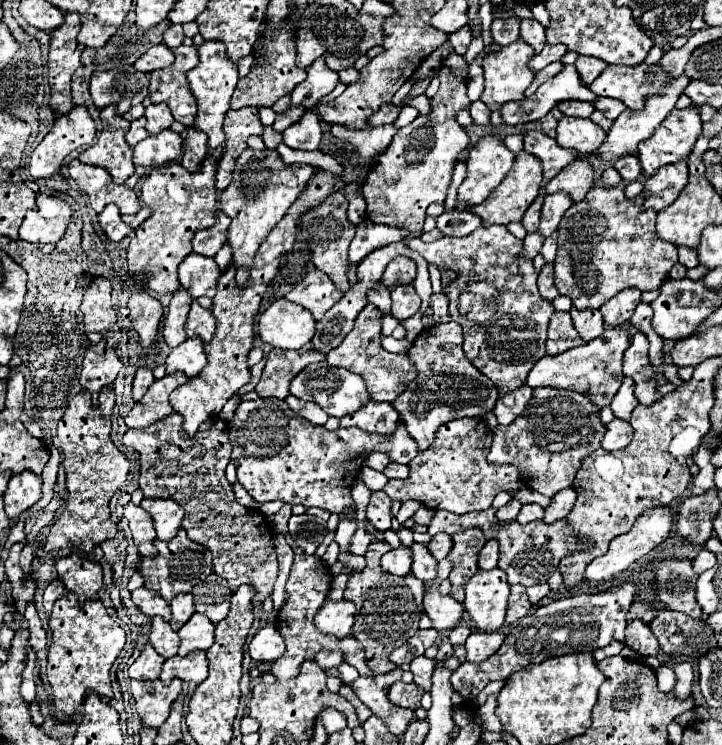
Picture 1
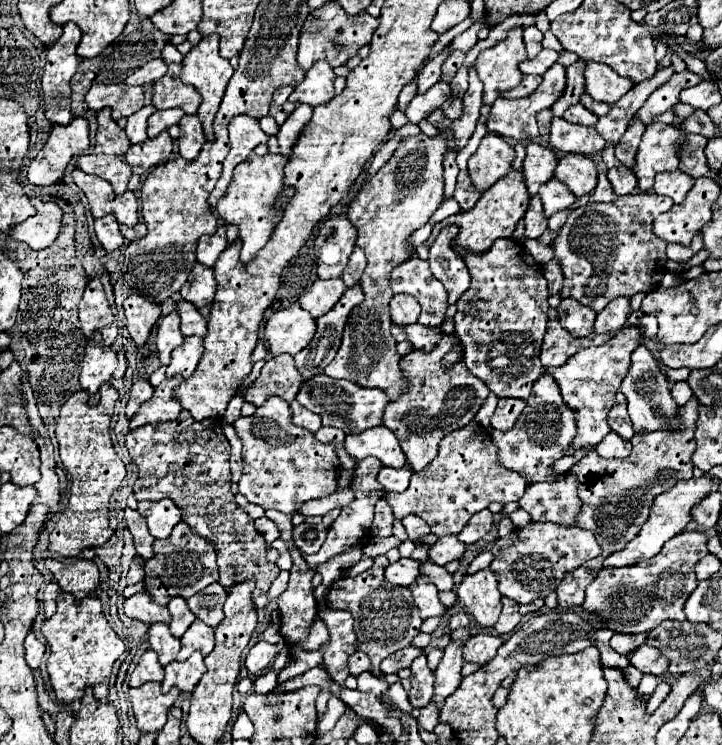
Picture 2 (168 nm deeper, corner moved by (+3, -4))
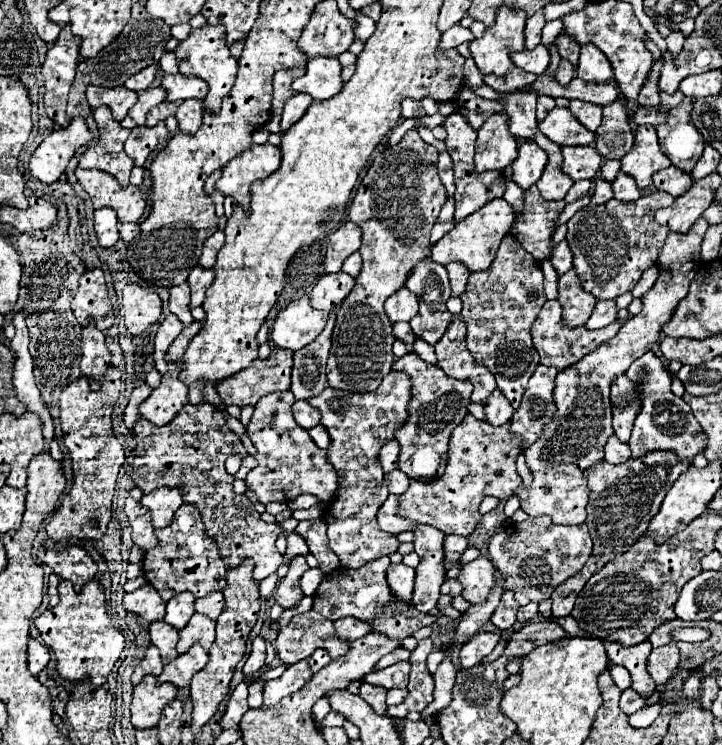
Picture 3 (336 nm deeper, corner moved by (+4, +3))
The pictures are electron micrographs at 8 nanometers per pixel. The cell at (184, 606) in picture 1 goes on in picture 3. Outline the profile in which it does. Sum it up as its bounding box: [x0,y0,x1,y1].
[164,591,194,629]

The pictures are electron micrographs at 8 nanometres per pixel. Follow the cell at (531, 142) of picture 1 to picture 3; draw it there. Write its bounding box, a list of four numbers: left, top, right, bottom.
[510,141,548,189]

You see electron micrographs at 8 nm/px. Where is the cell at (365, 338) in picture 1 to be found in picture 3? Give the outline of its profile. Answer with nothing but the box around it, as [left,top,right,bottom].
[326,128,448,393]

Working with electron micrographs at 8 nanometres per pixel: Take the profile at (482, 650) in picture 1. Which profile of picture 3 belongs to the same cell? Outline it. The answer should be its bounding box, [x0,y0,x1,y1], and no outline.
[460,633,500,669]

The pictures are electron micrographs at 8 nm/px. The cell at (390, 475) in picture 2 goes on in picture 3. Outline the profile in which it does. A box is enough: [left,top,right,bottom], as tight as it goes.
[384,469,410,495]

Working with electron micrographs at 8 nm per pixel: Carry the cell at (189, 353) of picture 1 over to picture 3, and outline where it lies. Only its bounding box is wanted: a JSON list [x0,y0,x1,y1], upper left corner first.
[166,321,202,365]

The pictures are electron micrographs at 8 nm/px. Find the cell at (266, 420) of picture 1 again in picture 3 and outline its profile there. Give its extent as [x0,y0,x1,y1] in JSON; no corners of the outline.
[244,391,336,503]

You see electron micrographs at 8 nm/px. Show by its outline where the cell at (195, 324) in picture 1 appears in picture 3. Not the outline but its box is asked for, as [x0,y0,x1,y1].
[168,283,194,325]

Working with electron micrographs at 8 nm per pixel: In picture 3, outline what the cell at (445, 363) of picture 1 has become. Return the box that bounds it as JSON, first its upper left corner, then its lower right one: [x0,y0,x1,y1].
[392,353,470,481]

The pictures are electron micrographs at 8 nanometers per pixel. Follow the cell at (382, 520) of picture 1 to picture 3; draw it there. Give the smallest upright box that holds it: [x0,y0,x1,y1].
[378,495,414,535]

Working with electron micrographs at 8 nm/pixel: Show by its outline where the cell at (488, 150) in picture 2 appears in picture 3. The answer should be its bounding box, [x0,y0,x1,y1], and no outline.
[474,113,518,173]

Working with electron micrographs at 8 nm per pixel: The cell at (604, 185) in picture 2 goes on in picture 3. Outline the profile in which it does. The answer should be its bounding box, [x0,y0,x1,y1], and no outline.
[592,177,612,205]

